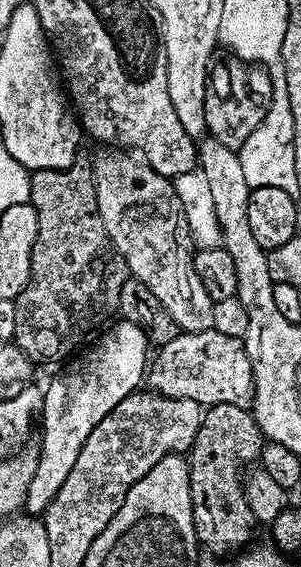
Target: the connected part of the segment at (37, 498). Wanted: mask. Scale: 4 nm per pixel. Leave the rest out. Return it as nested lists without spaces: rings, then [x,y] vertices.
[[[124,319],[118,322],[118,325],[110,324],[104,330],[106,333],[82,357],[74,356],[68,362],[70,365],[49,386],[44,386],[44,404],[39,410],[41,454],[39,467],[35,467],[35,479],[31,479],[31,487],[27,487],[26,514],[44,514],[59,487],[63,487],[67,475],[71,475],[71,467],[75,467],[75,459],[79,459],[87,435],[91,435],[96,425],[103,423],[105,416],[119,402],[127,399],[130,393],[138,392],[146,380],[150,343],[135,323]]]

